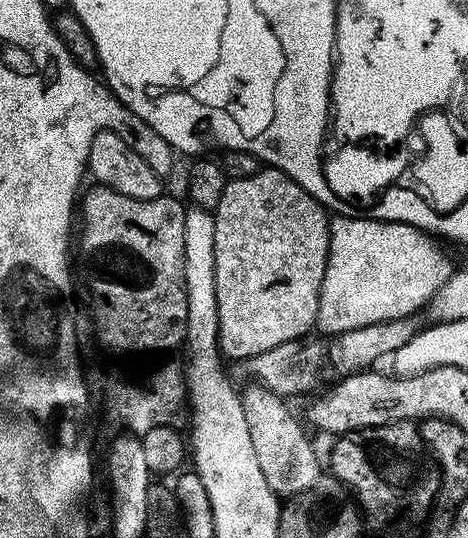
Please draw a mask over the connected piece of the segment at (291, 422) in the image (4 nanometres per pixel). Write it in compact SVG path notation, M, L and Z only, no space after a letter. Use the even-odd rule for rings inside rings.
M257 384L254 387L253 392L244 393L243 401L245 404L245 419L251 432L251 444L255 444L255 456L259 459L259 468L263 468L263 476L267 476L267 484L274 494L278 496L302 494L304 490L309 490L310 487L316 485L322 477L321 466L317 463L319 455L314 450L310 437L307 434L305 436L306 427L303 422L303 427L301 427L300 420L293 415L292 408L285 403L288 401L282 395L267 389L263 385Z

